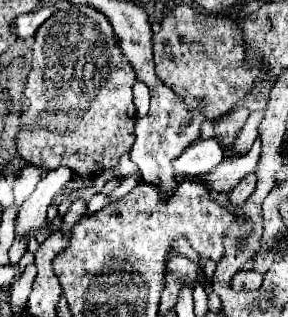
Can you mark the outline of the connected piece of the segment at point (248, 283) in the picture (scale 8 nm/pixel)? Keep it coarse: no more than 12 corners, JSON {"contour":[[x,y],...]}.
{"contour":[[238,272],[230,282],[234,290],[256,290],[262,274]]}

